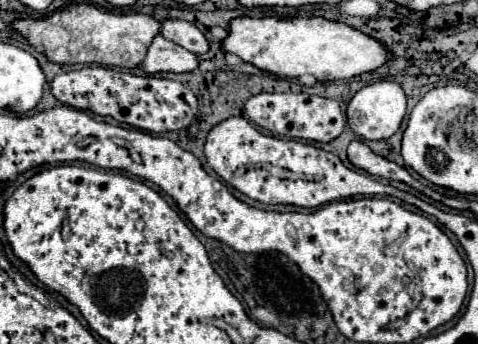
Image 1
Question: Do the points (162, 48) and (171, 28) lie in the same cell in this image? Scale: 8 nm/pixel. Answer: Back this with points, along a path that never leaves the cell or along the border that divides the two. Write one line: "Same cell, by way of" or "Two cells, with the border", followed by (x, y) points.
Two cells, with the border (161, 34), (168, 41), (172, 41), (172, 43), (176, 43), (176, 45), (180, 45), (180, 47), (184, 47), (188, 51), (192, 51)

